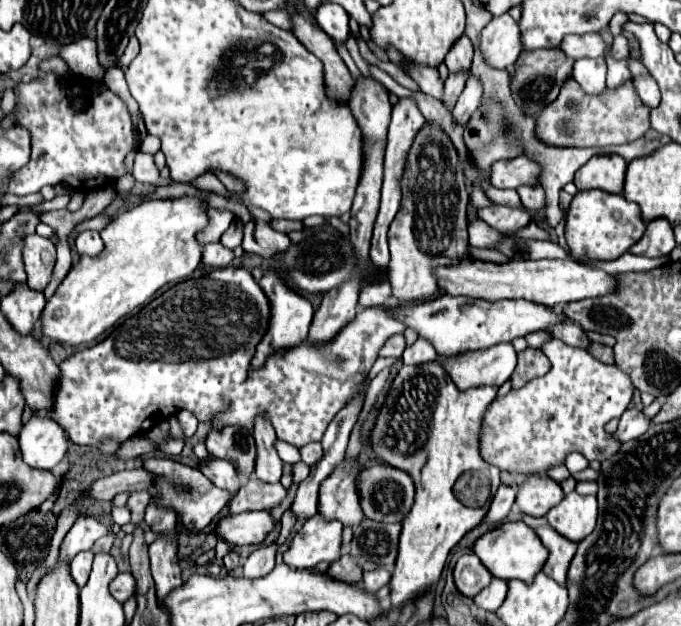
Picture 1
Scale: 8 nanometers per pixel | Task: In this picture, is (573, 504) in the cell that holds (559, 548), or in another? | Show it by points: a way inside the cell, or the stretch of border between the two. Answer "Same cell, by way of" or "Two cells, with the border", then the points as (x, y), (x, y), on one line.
Two cells, with the border (548, 524), (550, 527), (552, 527), (554, 531), (557, 531), (557, 534), (560, 534), (563, 538), (569, 539), (569, 542), (574, 542), (577, 544)

